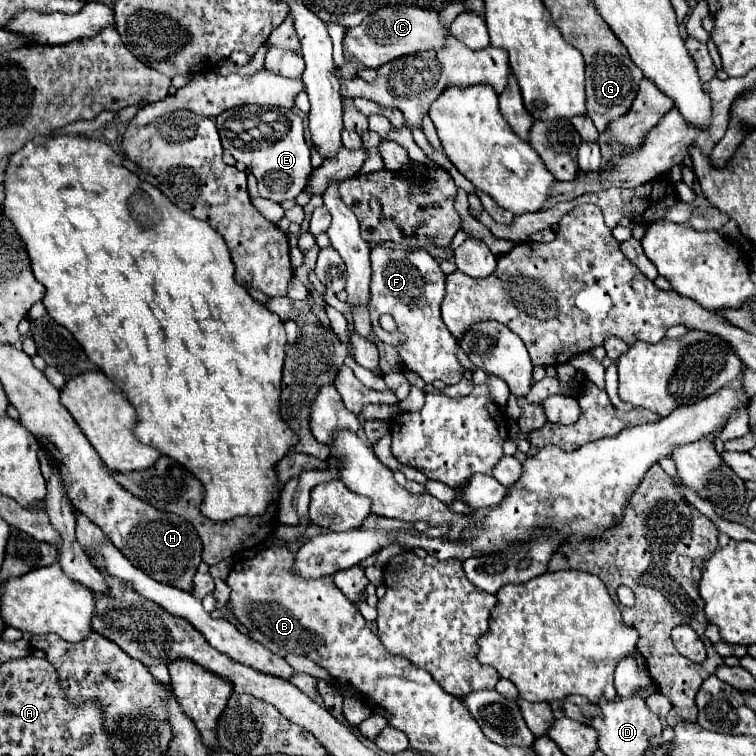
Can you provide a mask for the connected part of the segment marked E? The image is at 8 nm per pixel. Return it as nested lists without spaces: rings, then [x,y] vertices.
[[[245,105],[223,111],[221,115],[217,115],[215,123],[223,147],[257,177],[261,197],[271,199],[275,203],[283,203],[303,193],[313,167],[311,149],[303,137],[303,121],[295,111]]]

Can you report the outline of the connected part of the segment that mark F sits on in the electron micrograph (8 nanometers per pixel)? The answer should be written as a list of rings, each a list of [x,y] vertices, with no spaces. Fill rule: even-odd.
[[[377,245],[371,249],[371,267],[373,279],[371,279],[369,315],[377,339],[397,347],[403,357],[405,369],[421,375],[425,383],[433,383],[435,379],[447,385],[459,383],[463,377],[463,367],[455,357],[459,345],[441,319],[439,307],[445,295],[445,275],[439,269],[437,261],[423,249],[403,251]],[[381,315],[391,315],[395,319],[397,323],[395,333],[387,333],[379,325]]]

